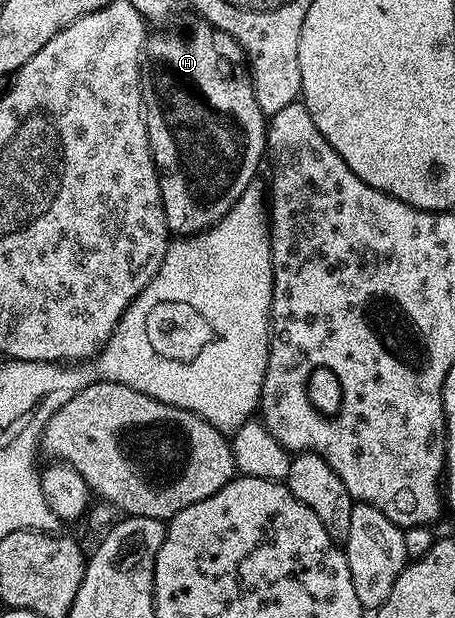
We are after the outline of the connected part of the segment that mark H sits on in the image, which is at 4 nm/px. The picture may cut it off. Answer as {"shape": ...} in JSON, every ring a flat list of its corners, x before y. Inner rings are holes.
{"shape":[[199,18,193,19,193,24,189,26,188,32,160,32,164,30,156,30,156,32,147,37,144,46,144,58,140,66,140,93,142,94,142,104,144,106,144,121,146,122,146,130,148,131,148,141,150,142,150,150,152,151,152,157,156,163,156,172,160,175,160,193,162,194,162,206,164,207,164,213,166,214,166,222,168,223,169,233,175,234,177,237,181,236,197,236,199,232,205,232,207,228,213,228,213,226,220,221,220,219,226,215,234,206,234,202,238,202,238,198,247,188,253,187,254,181,252,180,256,176,256,167,259,166,260,160,265,159,266,156,266,117,264,111,258,106,258,98,254,98,254,90,252,89,252,77,250,75,250,69,245,61,244,52,238,46,238,42,234,37,226,34,222,30,218,30,213,24,208,23,207,20,201,20]]}

